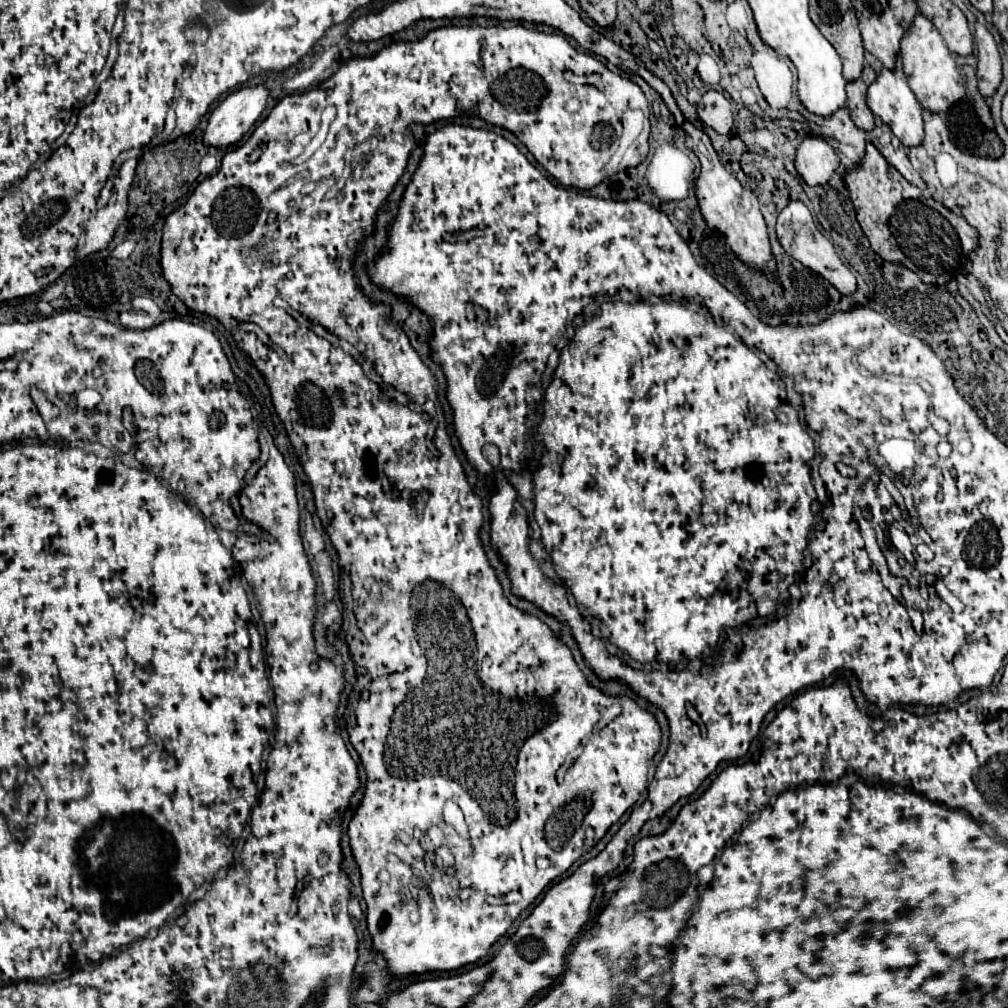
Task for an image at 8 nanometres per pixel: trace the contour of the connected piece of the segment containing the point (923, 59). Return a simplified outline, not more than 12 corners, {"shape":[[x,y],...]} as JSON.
{"shape":[[921,14],[901,40],[925,112],[947,112],[965,86],[937,28]]}

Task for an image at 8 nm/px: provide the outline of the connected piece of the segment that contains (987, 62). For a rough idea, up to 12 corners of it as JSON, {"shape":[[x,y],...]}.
{"shape":[[977,22],[979,92],[991,98],[1003,78],[991,32]]}

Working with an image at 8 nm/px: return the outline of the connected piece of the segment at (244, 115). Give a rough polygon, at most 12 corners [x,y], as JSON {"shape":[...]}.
{"shape":[[267,88],[231,92],[209,116],[203,144],[229,148],[257,122]]}

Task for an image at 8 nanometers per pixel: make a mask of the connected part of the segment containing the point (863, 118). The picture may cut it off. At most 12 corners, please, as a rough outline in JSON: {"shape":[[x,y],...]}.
{"shape":[[865,66],[861,78],[847,84],[847,108],[863,132],[875,128],[865,102],[877,74]]}

